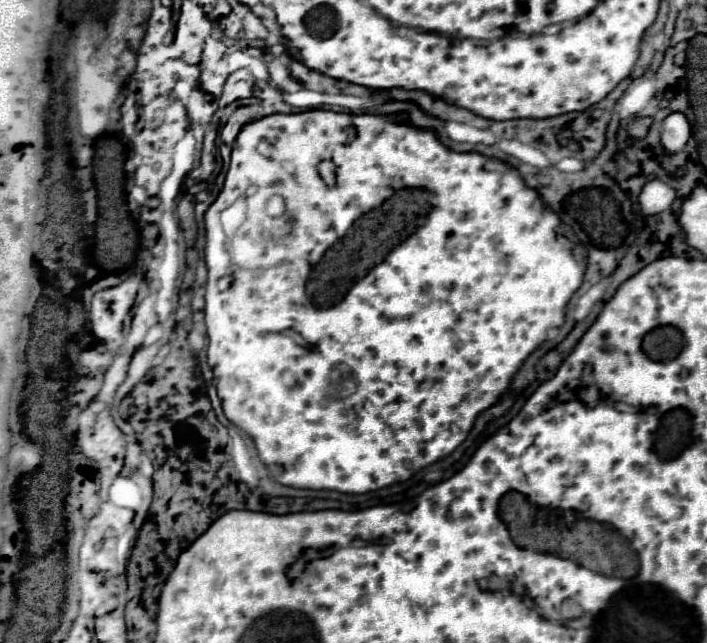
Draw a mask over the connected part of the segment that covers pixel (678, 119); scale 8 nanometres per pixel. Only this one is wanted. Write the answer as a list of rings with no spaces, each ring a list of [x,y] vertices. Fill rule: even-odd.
[[[674,112],[664,118],[662,122],[662,132],[660,132],[660,142],[664,146],[666,154],[676,154],[680,148],[686,146],[690,138],[690,124],[684,114]]]

